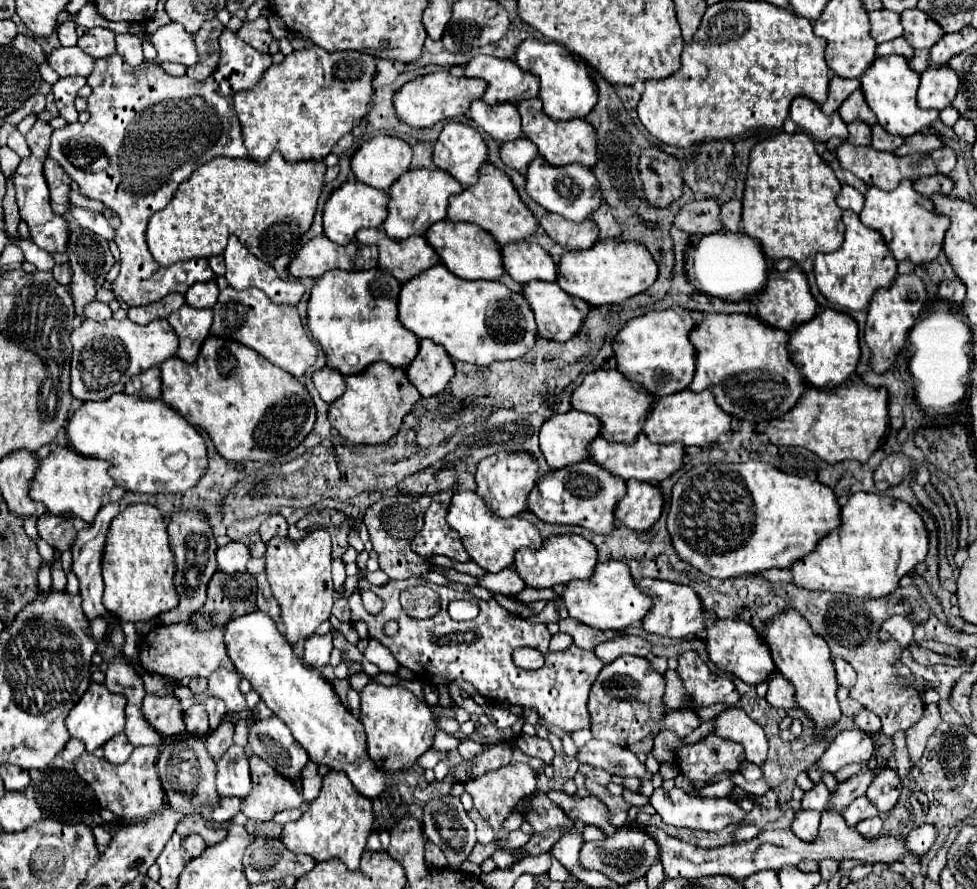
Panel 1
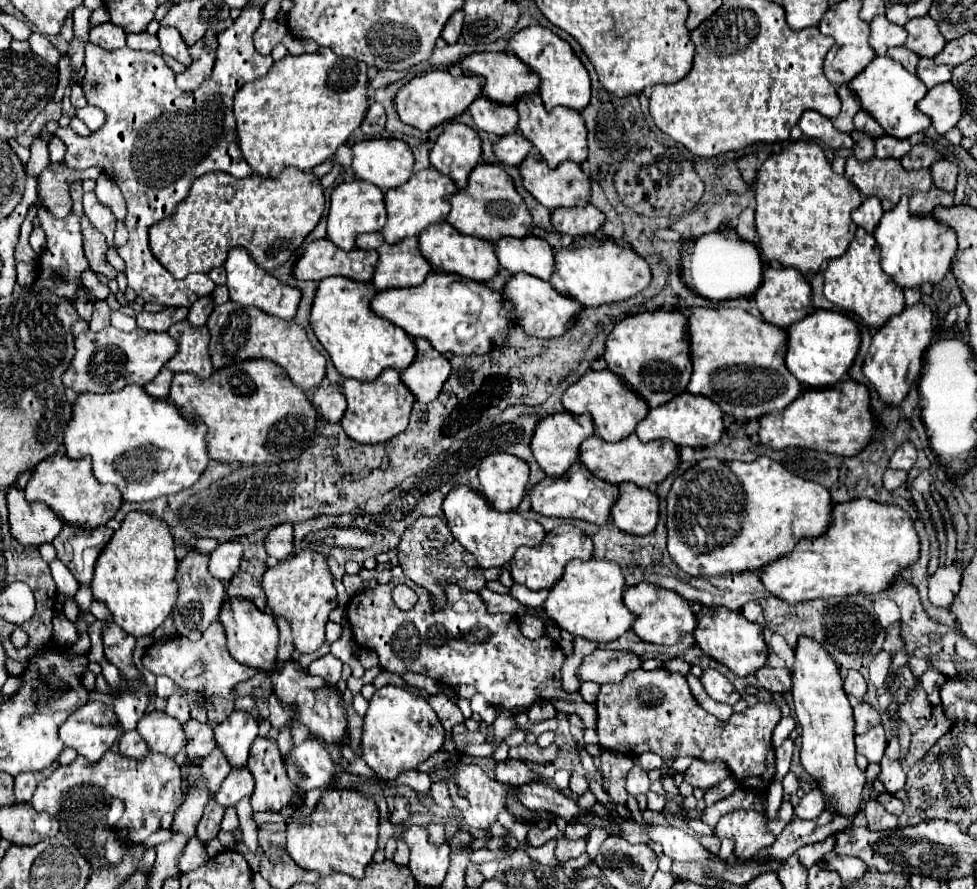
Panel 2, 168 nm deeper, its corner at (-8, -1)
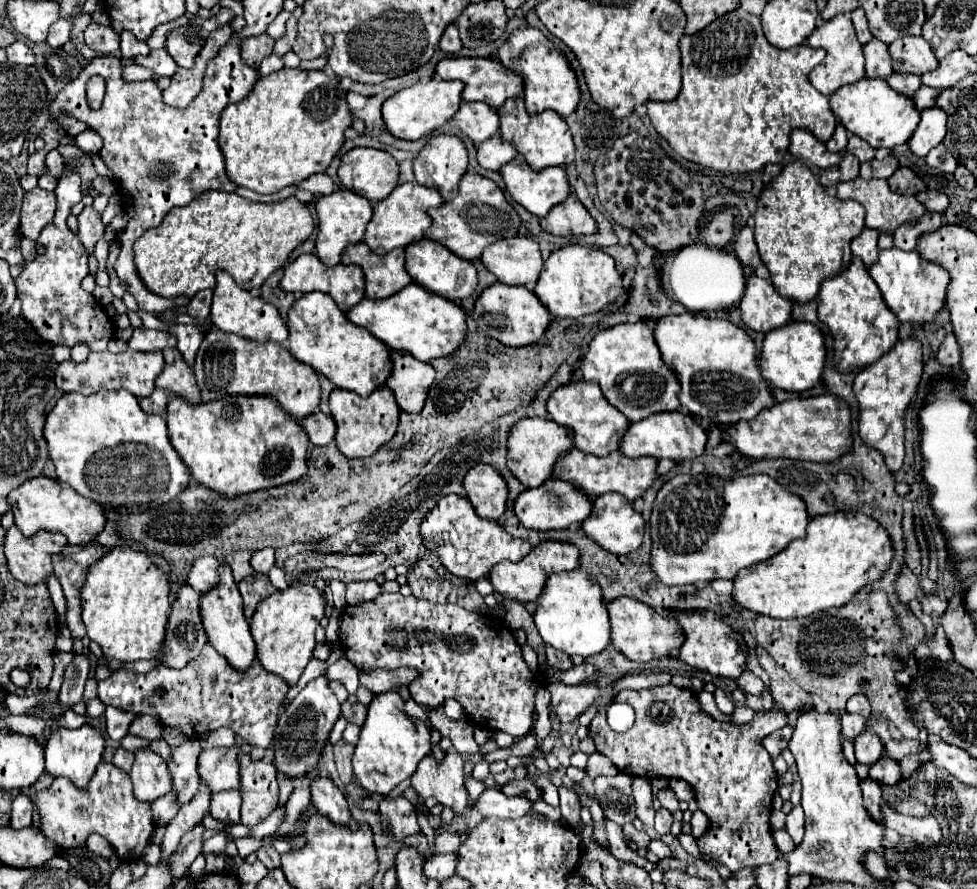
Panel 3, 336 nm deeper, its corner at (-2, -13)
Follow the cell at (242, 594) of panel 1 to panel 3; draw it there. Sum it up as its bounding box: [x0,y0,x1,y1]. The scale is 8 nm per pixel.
[240,574,276,620]

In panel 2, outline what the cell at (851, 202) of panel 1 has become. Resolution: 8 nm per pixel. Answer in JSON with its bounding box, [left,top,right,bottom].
[852,198,884,234]

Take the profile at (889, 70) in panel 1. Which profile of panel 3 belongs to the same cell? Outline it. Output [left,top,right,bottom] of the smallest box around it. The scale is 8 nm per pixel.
[830,78,920,150]

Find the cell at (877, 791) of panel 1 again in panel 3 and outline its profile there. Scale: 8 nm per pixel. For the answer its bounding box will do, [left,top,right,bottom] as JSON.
[870,756,900,786]

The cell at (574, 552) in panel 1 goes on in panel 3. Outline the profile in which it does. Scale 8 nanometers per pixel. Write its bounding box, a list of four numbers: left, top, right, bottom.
[488,540,580,604]

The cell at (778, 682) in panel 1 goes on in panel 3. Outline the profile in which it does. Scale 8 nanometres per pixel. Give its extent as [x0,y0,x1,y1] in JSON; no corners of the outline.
[736,672,766,696]

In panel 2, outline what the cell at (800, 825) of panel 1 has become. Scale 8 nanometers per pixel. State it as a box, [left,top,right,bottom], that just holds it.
[796,838,836,870]

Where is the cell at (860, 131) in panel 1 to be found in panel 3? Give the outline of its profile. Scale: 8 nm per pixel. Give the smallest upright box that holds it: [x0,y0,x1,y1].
[840,152,860,180]

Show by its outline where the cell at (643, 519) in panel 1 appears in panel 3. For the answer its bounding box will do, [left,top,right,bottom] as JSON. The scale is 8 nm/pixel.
[582,494,644,554]

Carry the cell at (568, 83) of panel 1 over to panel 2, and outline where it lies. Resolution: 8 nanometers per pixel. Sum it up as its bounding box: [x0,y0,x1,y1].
[508,26,590,110]

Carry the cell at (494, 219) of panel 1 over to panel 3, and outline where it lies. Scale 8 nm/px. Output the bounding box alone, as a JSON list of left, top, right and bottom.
[426,172,520,260]

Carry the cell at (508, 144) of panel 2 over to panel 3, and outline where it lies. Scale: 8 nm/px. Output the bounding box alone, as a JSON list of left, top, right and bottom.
[478,134,518,170]

